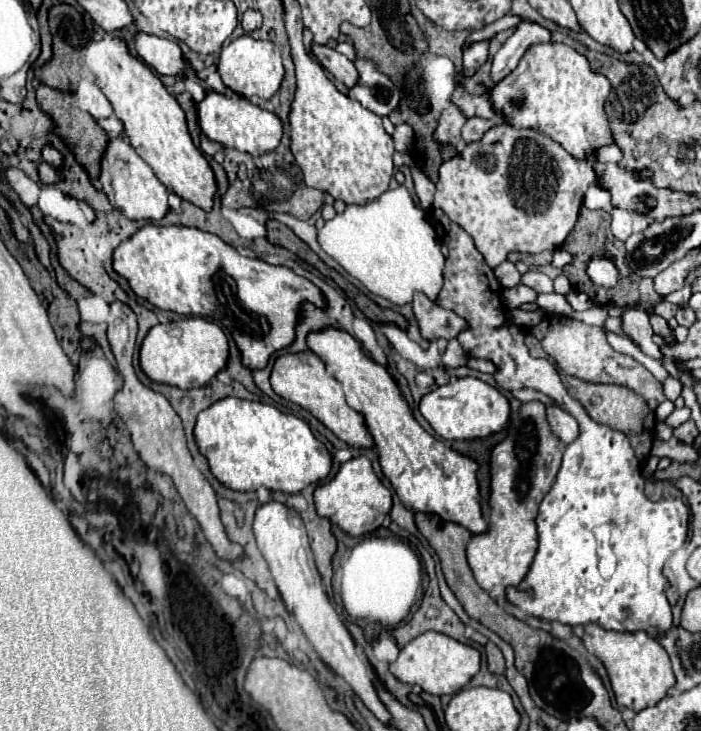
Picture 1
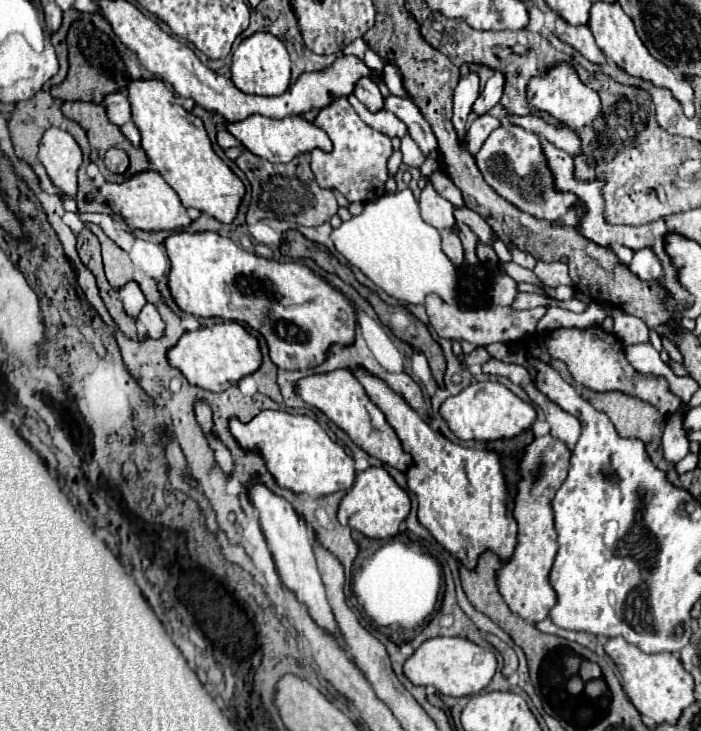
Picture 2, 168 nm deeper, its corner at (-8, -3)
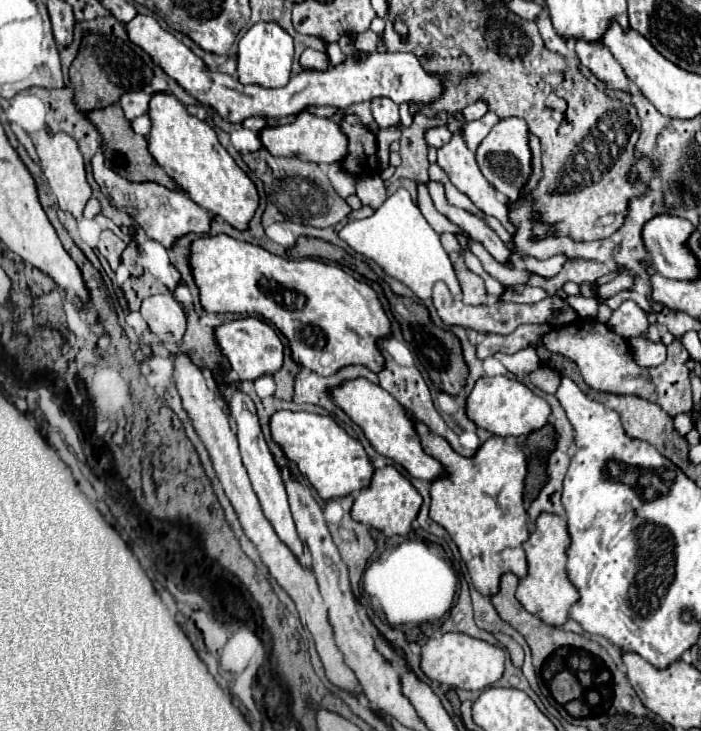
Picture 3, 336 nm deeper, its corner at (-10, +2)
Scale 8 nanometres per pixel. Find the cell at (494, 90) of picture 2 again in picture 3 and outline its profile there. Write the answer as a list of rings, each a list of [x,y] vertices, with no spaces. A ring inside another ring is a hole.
[[[479,99],[479,101],[471,103],[471,105],[467,105],[467,107],[465,107],[461,113],[463,113],[463,117],[465,117],[467,121],[481,119],[481,117],[487,113],[487,103],[485,103],[483,99]]]

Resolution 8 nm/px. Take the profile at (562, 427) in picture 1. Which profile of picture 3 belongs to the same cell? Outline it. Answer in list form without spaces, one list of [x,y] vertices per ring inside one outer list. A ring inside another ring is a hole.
[[[535,347],[521,349],[521,351],[513,353],[513,355],[497,353],[495,357],[507,367],[507,371],[511,371],[511,373],[513,373],[515,377],[519,377],[519,379],[523,379],[525,375],[529,375],[529,373],[533,373],[533,371],[537,371],[537,369],[541,367],[539,357],[537,357],[537,353],[535,353]]]

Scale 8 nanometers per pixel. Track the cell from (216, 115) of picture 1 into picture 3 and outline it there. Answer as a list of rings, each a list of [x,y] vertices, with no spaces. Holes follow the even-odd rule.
[[[301,111],[295,117],[295,121],[287,123],[287,125],[263,127],[261,141],[263,141],[263,147],[273,157],[297,157],[301,161],[313,161],[313,163],[337,163],[347,153],[347,139],[341,133],[339,125],[325,117],[317,117],[309,111]]]

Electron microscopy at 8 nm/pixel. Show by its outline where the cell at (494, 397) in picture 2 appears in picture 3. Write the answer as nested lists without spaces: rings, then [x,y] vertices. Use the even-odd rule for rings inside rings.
[[[481,377],[465,403],[467,417],[479,427],[499,437],[521,437],[547,423],[551,407],[545,399],[537,397],[529,387],[509,377]]]

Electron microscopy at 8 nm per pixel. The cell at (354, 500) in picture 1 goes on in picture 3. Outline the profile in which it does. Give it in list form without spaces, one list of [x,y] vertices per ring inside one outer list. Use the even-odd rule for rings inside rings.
[[[389,465],[383,469],[375,469],[369,487],[361,489],[361,493],[355,497],[351,517],[363,525],[369,525],[369,527],[385,533],[387,537],[407,535],[411,531],[413,519],[419,513],[421,503],[423,503],[423,499],[417,493],[417,489],[409,483],[409,479],[403,477],[395,467]]]

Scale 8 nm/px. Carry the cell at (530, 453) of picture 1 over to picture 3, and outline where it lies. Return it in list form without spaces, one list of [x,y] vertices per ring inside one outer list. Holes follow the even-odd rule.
[[[541,513],[535,521],[535,531],[529,535],[529,539],[523,543],[525,555],[527,555],[527,575],[519,579],[517,585],[517,601],[523,605],[525,611],[539,617],[547,625],[563,625],[567,621],[569,607],[579,599],[577,589],[569,583],[565,573],[565,547],[569,545],[569,533],[567,533],[567,521],[553,513]]]

